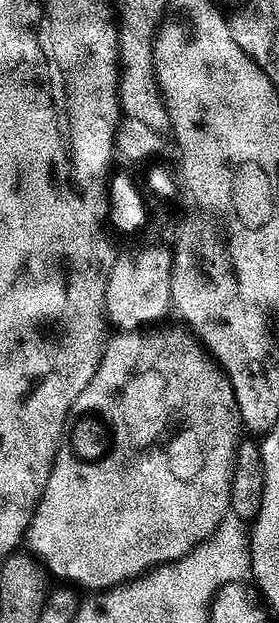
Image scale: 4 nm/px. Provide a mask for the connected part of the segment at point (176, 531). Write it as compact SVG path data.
M137 330L131 334L116 334L105 343L102 362L98 362L98 370L94 370L94 378L90 378L86 390L78 394L72 413L68 415L68 427L64 429L60 452L52 464L46 490L34 510L26 533L26 548L27 544L29 548L27 551L43 565L49 577L57 576L58 579L68 583L65 585L75 586L77 589L89 588L89 593L92 594L100 594L105 590L118 588L131 580L139 580L145 573L161 565L181 560L215 534L224 517L230 512L228 503L232 467L236 448L242 439L242 425L238 402L234 398L234 390L230 386L228 375L204 351L203 344L195 336L191 334L179 336L176 332L156 331L160 330Z

